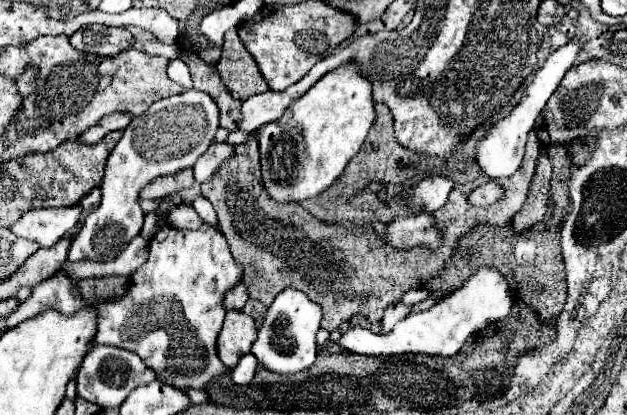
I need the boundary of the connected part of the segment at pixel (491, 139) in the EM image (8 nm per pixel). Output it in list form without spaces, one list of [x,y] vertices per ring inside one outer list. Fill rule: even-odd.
[[[565,44],[565,46],[559,46],[559,48],[551,50],[551,54],[547,56],[545,64],[535,72],[533,80],[529,82],[529,86],[527,86],[525,96],[521,98],[521,102],[519,102],[501,122],[497,122],[497,124],[481,138],[481,142],[479,142],[479,146],[477,146],[475,162],[477,162],[479,170],[481,170],[485,176],[489,176],[489,178],[507,178],[507,176],[511,176],[511,174],[519,168],[519,164],[521,164],[521,160],[523,160],[523,154],[525,154],[527,132],[533,130],[535,120],[537,120],[537,116],[541,114],[543,106],[547,104],[549,96],[555,92],[555,88],[559,86],[559,82],[561,82],[561,78],[565,76],[565,72],[573,66],[573,60],[575,60],[577,52],[579,52],[579,50],[575,48],[575,44]]]

